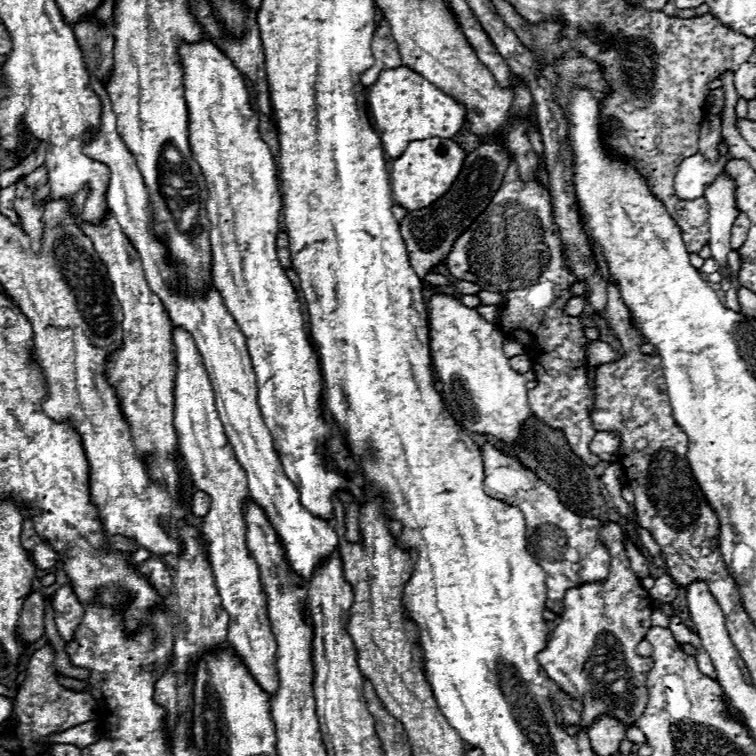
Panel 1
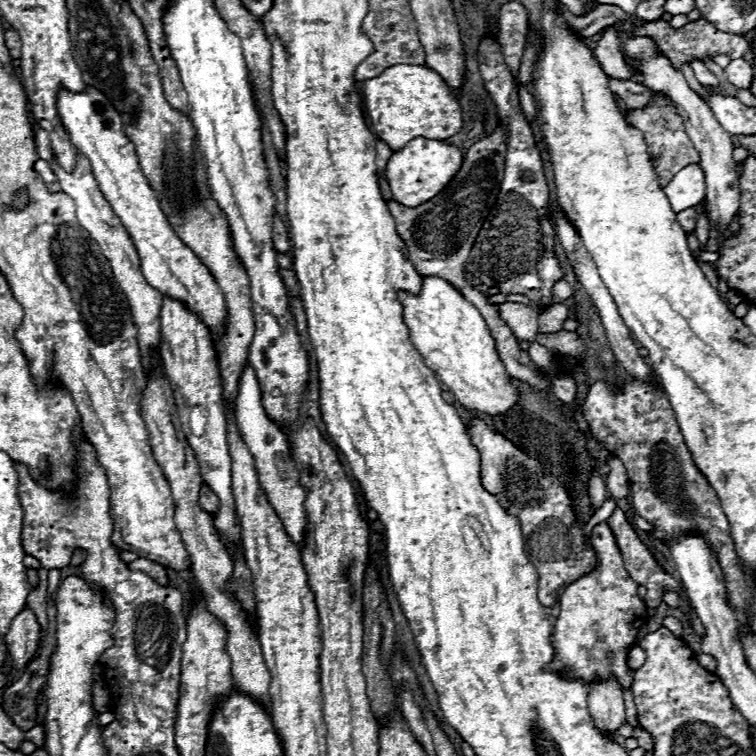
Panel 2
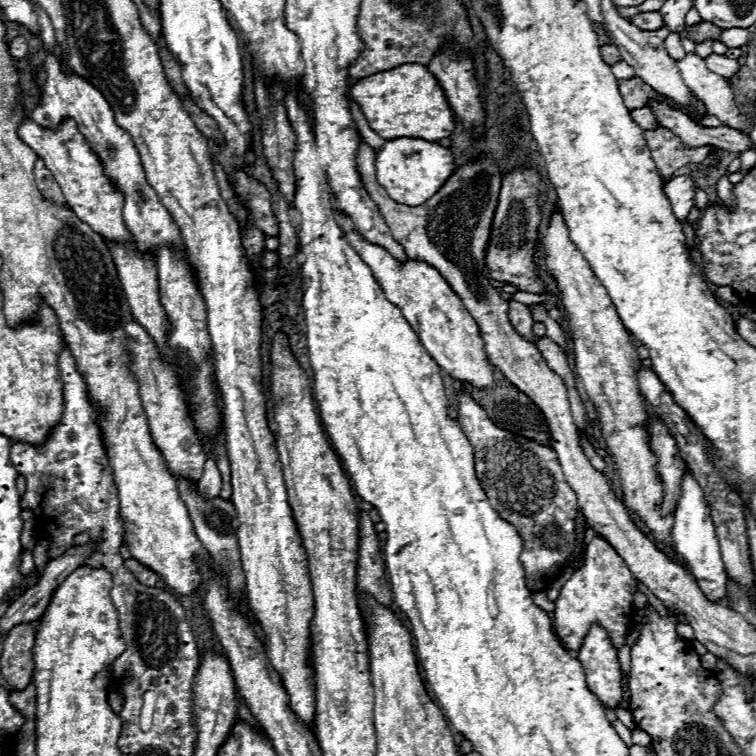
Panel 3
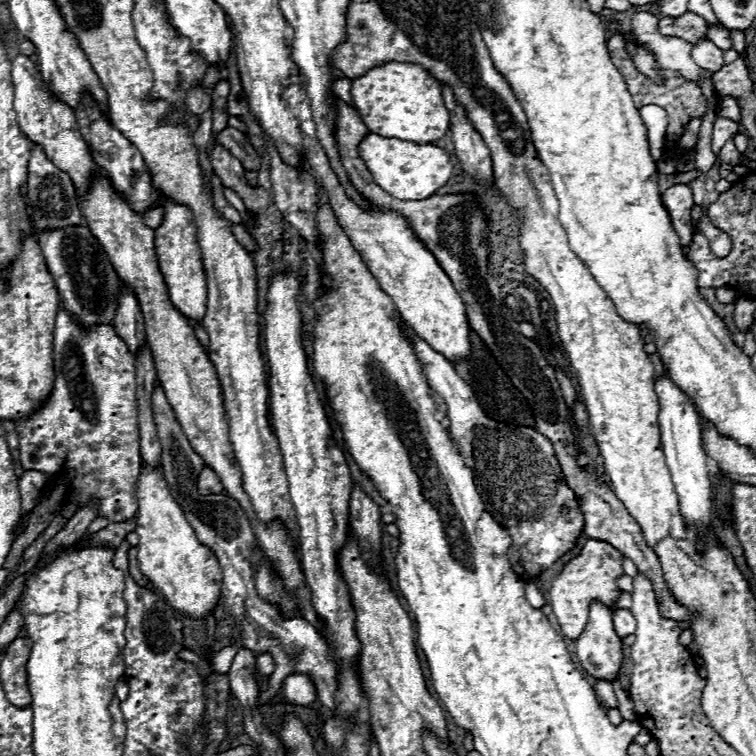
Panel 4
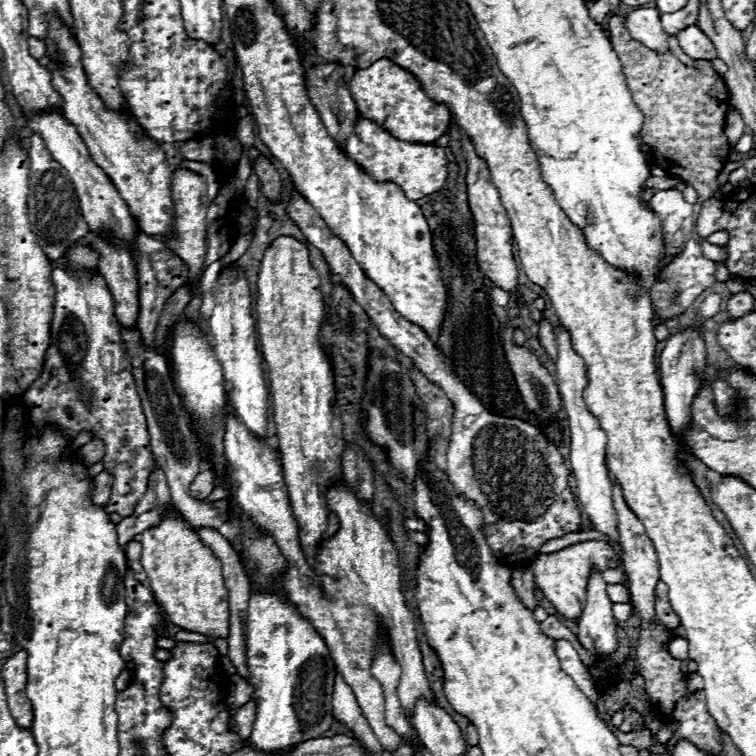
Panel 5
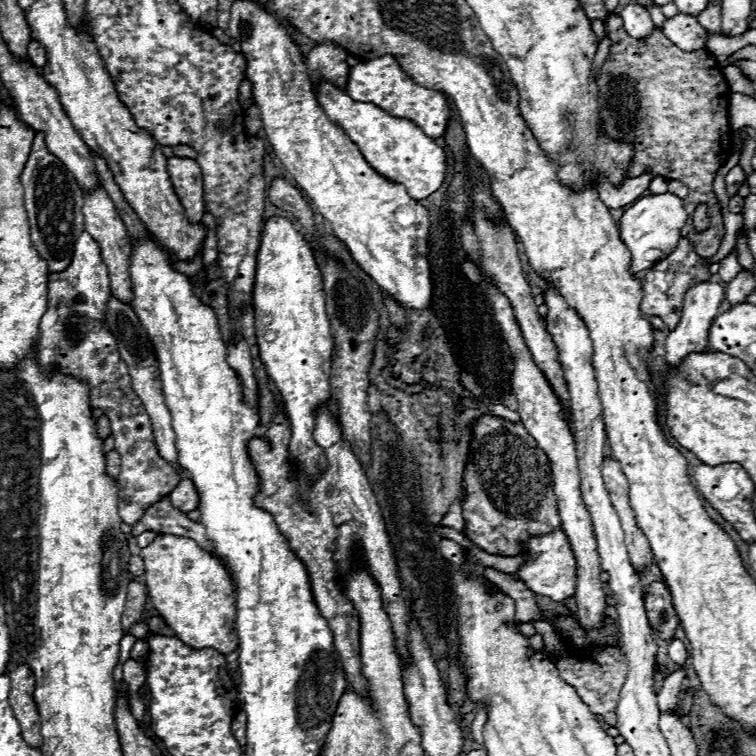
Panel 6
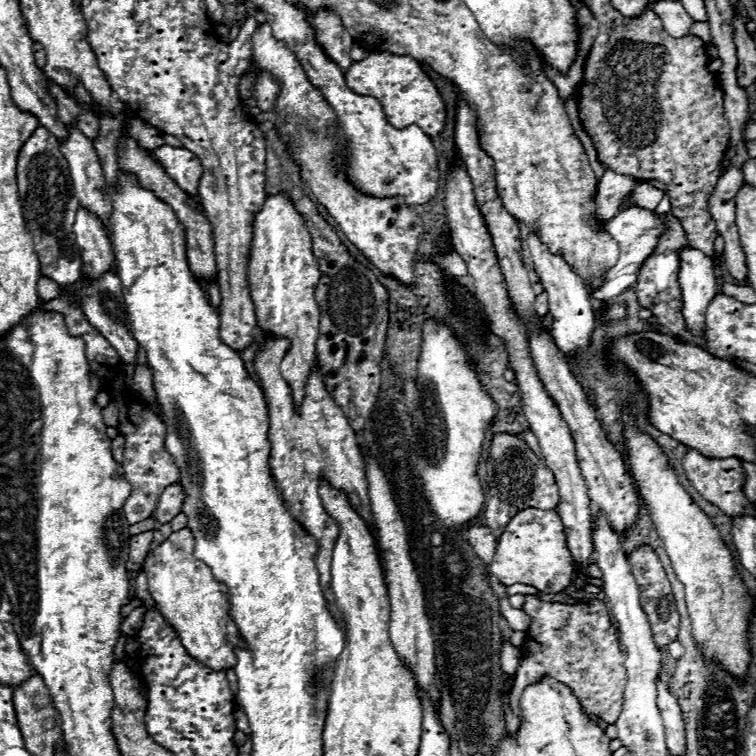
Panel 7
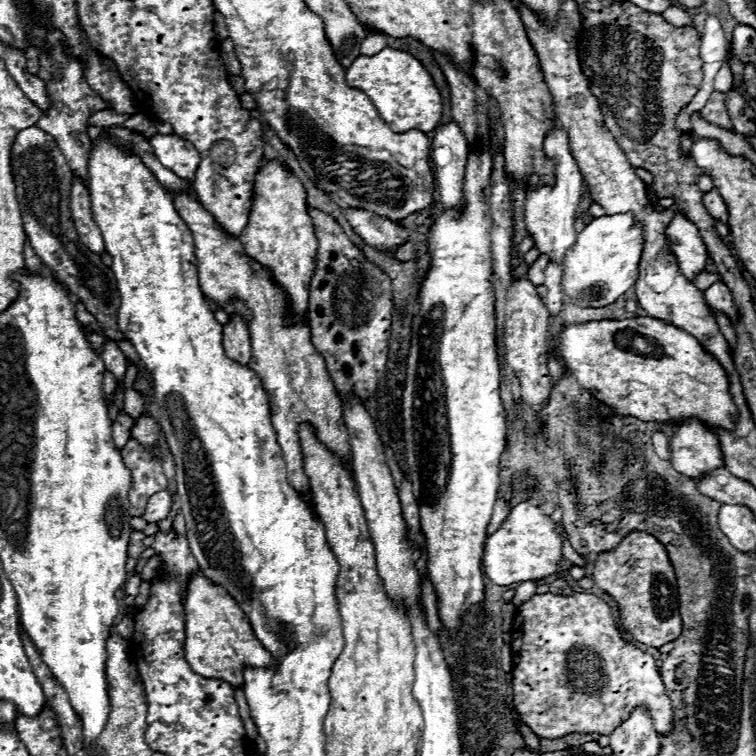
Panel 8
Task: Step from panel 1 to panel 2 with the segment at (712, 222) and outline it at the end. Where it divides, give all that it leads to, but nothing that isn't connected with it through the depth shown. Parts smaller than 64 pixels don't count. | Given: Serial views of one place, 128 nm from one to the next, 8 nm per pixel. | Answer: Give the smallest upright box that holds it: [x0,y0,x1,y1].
[618,32,740,232]

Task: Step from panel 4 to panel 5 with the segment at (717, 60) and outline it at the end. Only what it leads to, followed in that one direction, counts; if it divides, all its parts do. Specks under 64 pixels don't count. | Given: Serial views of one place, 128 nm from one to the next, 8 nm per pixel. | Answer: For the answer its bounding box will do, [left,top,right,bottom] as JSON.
[676,24,716,60]

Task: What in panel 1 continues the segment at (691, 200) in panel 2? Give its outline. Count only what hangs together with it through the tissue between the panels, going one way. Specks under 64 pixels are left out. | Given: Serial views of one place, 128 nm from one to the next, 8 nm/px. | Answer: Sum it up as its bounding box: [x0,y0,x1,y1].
[674,146,728,200]

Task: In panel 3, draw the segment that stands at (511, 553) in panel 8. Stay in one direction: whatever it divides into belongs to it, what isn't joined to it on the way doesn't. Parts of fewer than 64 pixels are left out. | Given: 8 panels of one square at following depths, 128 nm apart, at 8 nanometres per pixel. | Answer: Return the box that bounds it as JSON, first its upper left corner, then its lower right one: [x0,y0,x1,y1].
[552,536,636,650]

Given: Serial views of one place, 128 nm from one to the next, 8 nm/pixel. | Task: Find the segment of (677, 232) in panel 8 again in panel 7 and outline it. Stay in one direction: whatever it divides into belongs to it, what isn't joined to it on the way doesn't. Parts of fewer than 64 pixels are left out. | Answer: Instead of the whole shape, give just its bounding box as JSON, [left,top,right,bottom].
[680,246,718,334]

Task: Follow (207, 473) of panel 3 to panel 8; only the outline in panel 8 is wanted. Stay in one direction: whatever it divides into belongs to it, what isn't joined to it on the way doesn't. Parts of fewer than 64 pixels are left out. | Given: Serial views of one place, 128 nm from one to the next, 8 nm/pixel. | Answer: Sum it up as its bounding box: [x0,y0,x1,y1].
[140,490,172,524]

